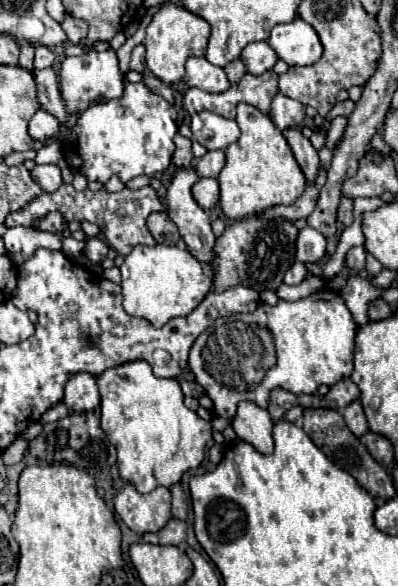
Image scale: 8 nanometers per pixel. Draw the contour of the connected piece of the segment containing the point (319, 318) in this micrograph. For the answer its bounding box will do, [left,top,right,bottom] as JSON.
[188,289,358,419]

